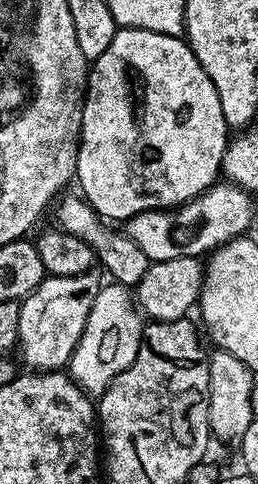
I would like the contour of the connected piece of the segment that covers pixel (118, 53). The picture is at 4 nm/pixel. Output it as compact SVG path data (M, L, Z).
M123 27L112 37L112 45L108 45L108 49L104 49L104 53L100 53L100 57L93 60L86 77L82 132L78 138L76 183L82 186L82 191L86 194L87 201L90 202L87 204L97 211L99 216L110 221L115 221L114 219L125 221L141 211L161 211L181 207L182 204L194 199L219 182L227 142L228 128L224 121L224 109L220 109L220 97L216 97L216 85L212 85L212 81L208 77L208 73L204 73L200 61L196 61L196 53L192 53L190 44L186 42L185 38L164 33L152 33L148 29Z

